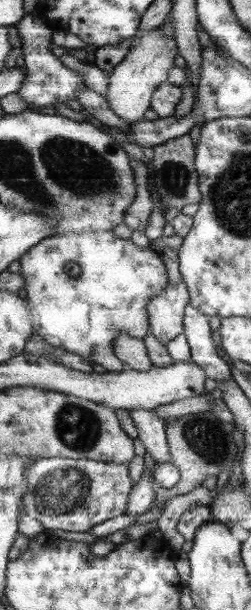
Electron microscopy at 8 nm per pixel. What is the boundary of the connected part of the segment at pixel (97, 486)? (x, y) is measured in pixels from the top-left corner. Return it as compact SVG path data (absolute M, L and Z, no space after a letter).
M37 458L24 469L24 478L28 484L28 491L22 499L24 512L41 521L45 530L61 528L61 531L69 533L89 532L94 526L125 514L133 490L133 479L127 464L105 463L94 459Z

